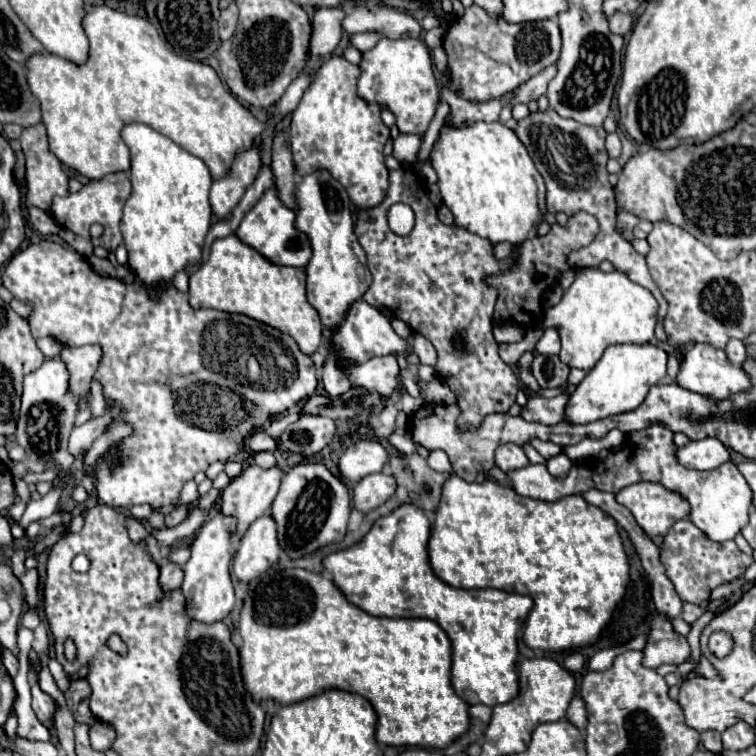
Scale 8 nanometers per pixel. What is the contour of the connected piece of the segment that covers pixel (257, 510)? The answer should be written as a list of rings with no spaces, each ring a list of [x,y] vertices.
[[[248,465],[236,479],[230,481],[230,485],[222,491],[222,513],[226,515],[234,515],[238,519],[238,531],[234,535],[234,539],[240,539],[242,533],[246,533],[248,525],[252,525],[252,521],[256,521],[258,517],[262,517],[264,513],[270,511],[272,501],[280,489],[280,481],[282,481],[284,471],[274,465],[270,469],[262,469],[258,465]]]

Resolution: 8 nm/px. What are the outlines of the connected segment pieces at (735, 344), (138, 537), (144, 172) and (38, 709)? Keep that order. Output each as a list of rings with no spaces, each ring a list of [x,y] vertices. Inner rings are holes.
[[[730,339],[728,345],[726,345],[726,355],[734,365],[742,365],[746,361],[746,357],[748,357],[746,345],[740,339]]]
[[[126,517],[126,529],[128,529],[128,535],[132,537],[132,541],[142,541],[142,539],[148,539],[150,531],[134,517]]]
[[[130,123],[122,129],[122,139],[130,149],[132,195],[122,213],[122,237],[128,249],[128,267],[136,277],[154,285],[172,281],[174,273],[200,261],[202,243],[212,225],[208,201],[212,175],[200,157],[190,155],[170,137],[144,123]]]
[[[38,685],[32,687],[32,709],[36,713],[36,717],[44,723],[44,725],[52,725],[52,713],[56,709],[54,701],[50,699],[50,695],[42,693],[38,689]]]

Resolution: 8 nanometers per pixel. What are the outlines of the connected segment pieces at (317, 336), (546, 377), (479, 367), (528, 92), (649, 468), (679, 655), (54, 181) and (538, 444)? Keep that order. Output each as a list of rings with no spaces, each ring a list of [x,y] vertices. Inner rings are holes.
[[[234,233],[216,239],[208,261],[190,275],[190,305],[210,307],[226,313],[242,313],[290,333],[304,353],[312,355],[322,343],[322,323],[318,311],[306,299],[306,273],[298,267],[284,267],[268,261]]]
[[[536,355],[532,361],[532,375],[542,387],[556,389],[568,381],[570,367],[564,365],[558,355]]]
[[[412,167],[392,169],[388,175],[388,181],[390,181],[390,187],[382,203],[370,209],[360,209],[354,225],[354,233],[362,249],[366,251],[368,269],[372,273],[372,285],[368,287],[362,299],[372,307],[388,307],[412,331],[424,335],[436,347],[438,361],[434,369],[438,377],[442,379],[442,383],[446,383],[450,391],[456,395],[456,403],[460,407],[458,429],[462,433],[474,431],[482,425],[486,415],[506,413],[516,403],[516,393],[520,391],[518,375],[498,355],[498,343],[492,335],[492,327],[494,327],[492,315],[494,315],[498,291],[486,283],[486,277],[508,273],[516,265],[520,245],[514,245],[512,253],[506,259],[496,259],[494,245],[488,239],[476,237],[474,233],[468,233],[466,229],[460,229],[456,225],[444,225],[436,215],[436,205],[428,197],[426,183],[416,175]],[[394,203],[410,205],[416,215],[414,229],[406,237],[400,237],[394,231],[390,231],[386,223],[386,213]]]
[[[556,65],[544,69],[544,73],[538,73],[536,77],[532,77],[530,81],[522,83],[520,87],[512,89],[510,93],[502,95],[502,99],[506,99],[510,105],[516,105],[516,103],[530,103],[530,101],[536,101],[538,97],[546,95],[546,87],[548,87],[548,81],[556,75]]]
[[[650,425],[642,431],[630,433],[624,447],[610,453],[606,459],[574,463],[572,471],[564,479],[552,477],[546,465],[528,465],[524,469],[510,471],[508,477],[516,493],[542,501],[560,501],[566,495],[580,495],[590,489],[618,493],[620,489],[640,481],[658,483],[668,491],[682,495],[690,503],[688,519],[718,543],[734,539],[734,535],[748,523],[748,509],[752,505],[752,489],[734,463],[724,463],[714,471],[694,471],[678,465],[674,433],[664,425]]]
[[[656,611],[650,617],[650,629],[642,653],[644,667],[656,669],[660,665],[680,665],[690,657],[690,645],[684,635],[674,631],[672,621]]]
[[[42,123],[26,127],[20,143],[26,155],[26,203],[48,211],[54,195],[68,193],[68,177],[62,171],[62,163],[48,149],[46,127]]]
[[[532,439],[532,445],[534,445],[534,449],[536,449],[542,457],[546,457],[546,459],[564,453],[564,447],[562,447],[562,445],[556,445],[556,443],[546,443],[546,441],[540,441],[540,439]]]

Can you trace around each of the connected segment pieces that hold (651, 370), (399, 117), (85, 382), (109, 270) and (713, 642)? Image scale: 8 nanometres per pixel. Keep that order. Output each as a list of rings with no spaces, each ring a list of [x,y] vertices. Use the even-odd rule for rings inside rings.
[[[620,343],[610,345],[592,371],[584,377],[584,381],[570,395],[566,405],[566,421],[570,423],[590,423],[596,419],[604,419],[616,413],[632,411],[644,397],[652,385],[658,385],[666,377],[668,353],[660,349],[656,343]]]
[[[382,37],[374,49],[362,55],[360,69],[362,69],[362,75],[358,79],[360,97],[366,101],[388,105],[402,133],[424,135],[440,103],[440,93],[432,73],[432,59],[428,47],[424,43],[418,43],[416,39]]]
[[[100,345],[64,347],[60,357],[68,365],[68,371],[70,371],[72,393],[76,393],[76,397],[86,401],[86,393],[90,389],[90,379],[96,373],[100,359],[102,359],[102,347]]]
[[[92,255],[88,261],[94,271],[98,274],[102,276],[116,277],[116,268],[107,258],[99,258],[95,255]]]
[[[722,631],[712,633],[712,637],[710,637],[710,651],[712,651],[716,657],[728,655],[728,653],[732,651],[732,639],[730,639],[726,633],[722,633]]]

